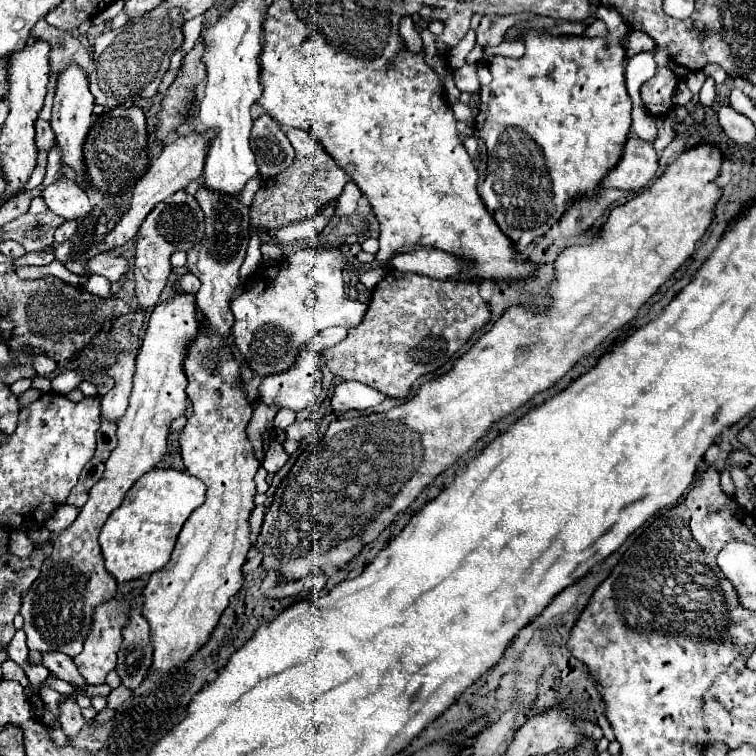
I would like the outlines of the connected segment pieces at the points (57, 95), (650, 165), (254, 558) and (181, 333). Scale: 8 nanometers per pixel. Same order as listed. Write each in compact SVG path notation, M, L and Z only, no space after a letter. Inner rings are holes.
M73 62L67 64L67 68L63 72L59 72L57 76L57 84L53 88L53 110L51 110L51 128L57 136L57 144L61 146L61 150L65 152L65 164L69 164L75 172L75 182L85 186L83 182L83 174L85 174L85 164L83 164L83 142L85 136L91 128L91 112L95 106L95 98L89 90L89 76L83 68L75 66Z
M631 136L623 146L623 154L611 172L607 172L599 184L599 190L641 190L657 174L657 154L653 144Z
M251 548L251 550L249 550L249 556L247 556L247 562L245 562L245 566L243 566L243 578L245 578L247 572L257 570L259 566L261 566L261 554Z
M173 292L169 300L161 302L153 310L135 360L129 408L117 422L117 448L107 458L103 478L91 488L89 500L79 510L77 520L53 536L53 552L45 560L39 578L23 598L23 630L27 634L27 646L31 652L57 650L67 656L77 656L91 628L93 608L117 594L117 582L103 566L99 530L109 514L123 502L125 492L135 484L135 480L153 470L155 464L165 456L169 426L173 420L183 416L189 406L183 362L191 340L197 338L197 332L199 320L195 316L193 294Z

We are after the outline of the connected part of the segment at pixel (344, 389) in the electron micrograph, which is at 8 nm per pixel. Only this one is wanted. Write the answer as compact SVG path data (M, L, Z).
M347 380L335 386L333 390L333 410L347 412L347 410L365 410L371 406L379 406L385 400L385 394L379 390L365 386L355 380Z

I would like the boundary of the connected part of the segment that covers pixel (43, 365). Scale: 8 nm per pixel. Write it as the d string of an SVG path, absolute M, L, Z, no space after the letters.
M33 354L33 366L35 366L37 374L45 376L45 374L51 374L57 368L57 362L51 360L51 358L45 358L43 354Z

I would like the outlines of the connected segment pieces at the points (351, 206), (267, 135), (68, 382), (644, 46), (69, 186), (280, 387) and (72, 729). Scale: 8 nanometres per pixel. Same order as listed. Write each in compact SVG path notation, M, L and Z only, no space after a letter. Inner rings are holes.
M349 180L343 188L343 194L337 200L335 214L337 216L349 216L355 212L355 208L357 208L357 188L355 188L355 182Z
M267 114L259 116L253 122L251 150L257 156L259 174L263 178L283 172L295 160L295 150L291 142L285 138L285 132Z
M64 370L51 381L51 390L58 394L68 394L83 381L82 370Z
M639 30L629 32L628 44L625 48L627 58L631 58L633 53L647 52L655 48L655 43L651 37Z
M59 178L59 182L47 186L41 196L45 198L49 210L65 220L81 220L93 210L87 194L67 178Z
M301 350L295 366L283 374L263 378L259 386L259 400L277 410L289 408L293 412L305 410L321 394L321 354Z
M67 698L61 704L61 716L59 716L61 730L67 734L67 738L75 738L85 724L87 720L81 716L81 708L75 702L71 702L71 698Z

